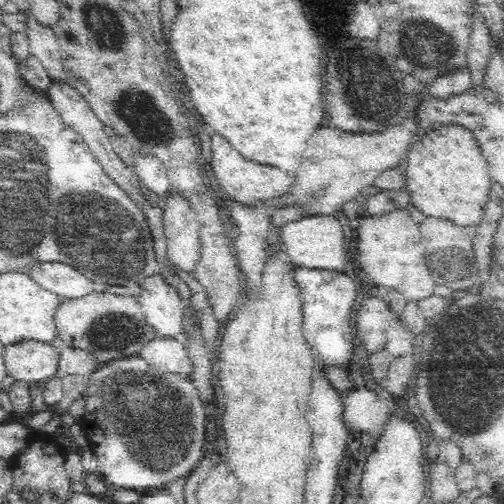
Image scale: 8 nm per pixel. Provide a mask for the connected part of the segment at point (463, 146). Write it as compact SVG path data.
M444 125L428 129L406 156L406 191L410 203L424 216L450 220L459 227L478 226L485 214L490 176L486 159L474 135L461 125Z

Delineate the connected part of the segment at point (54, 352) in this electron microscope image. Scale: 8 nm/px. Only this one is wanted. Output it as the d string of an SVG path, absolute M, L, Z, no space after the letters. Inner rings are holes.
M34 340L5 346L3 361L7 375L25 383L52 376L58 364L58 349L56 343Z

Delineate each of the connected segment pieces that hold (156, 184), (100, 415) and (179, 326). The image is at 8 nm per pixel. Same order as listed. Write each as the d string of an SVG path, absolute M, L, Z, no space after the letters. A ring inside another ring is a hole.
M135 155L134 161L134 171L141 184L162 202L167 200L172 190L164 165L154 155Z
M140 356L114 360L100 366L87 376L87 387L82 395L85 400L85 413L78 420L92 443L93 453L98 458L96 473L102 474L102 478L111 488L143 488L148 493L160 490L166 482L190 476L204 459L202 447L206 442L206 411L189 377L172 373L162 374Z
M156 274L136 287L138 304L144 318L162 339L180 339L184 326L184 307L172 287Z

